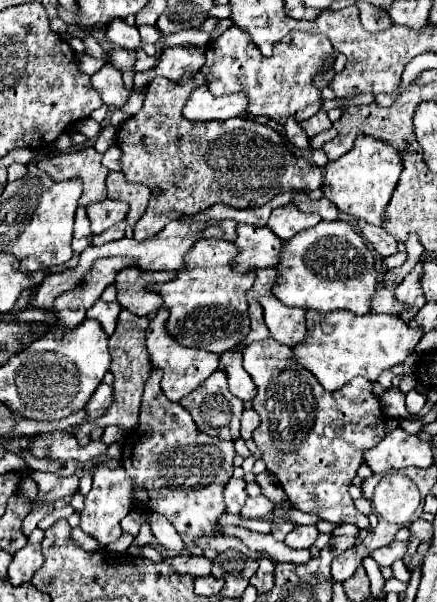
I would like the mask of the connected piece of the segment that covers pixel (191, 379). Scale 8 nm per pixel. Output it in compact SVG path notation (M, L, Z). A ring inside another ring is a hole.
M161 308L157 312L157 316L151 320L151 326L147 330L147 350L149 350L149 360L155 368L163 370L163 378L161 378L161 388L165 392L165 396L173 402L179 402L183 396L187 396L189 392L193 392L195 388L199 388L217 368L219 368L219 356L211 354L211 352L203 352L203 350L191 350L191 348L183 348L183 344L179 344L165 328L167 322L167 308Z

